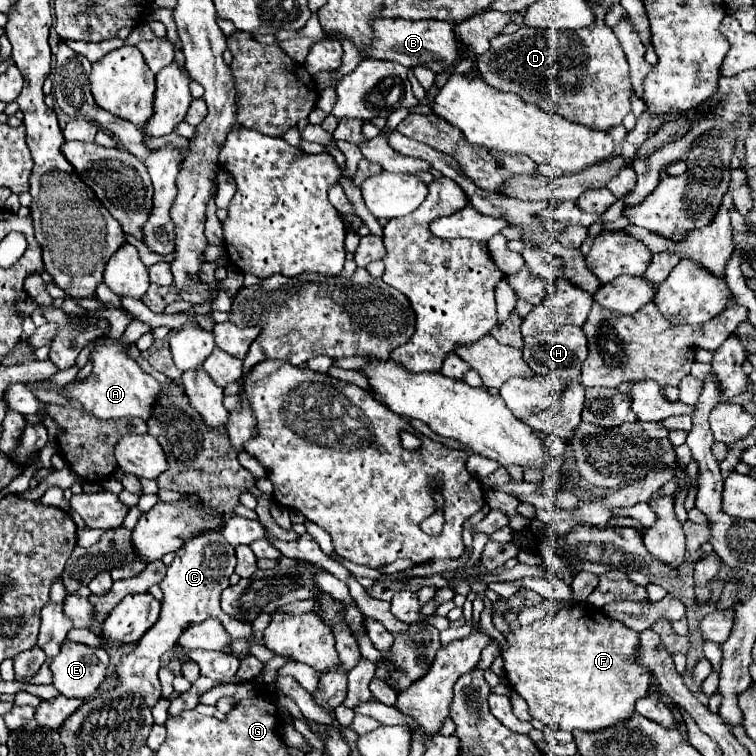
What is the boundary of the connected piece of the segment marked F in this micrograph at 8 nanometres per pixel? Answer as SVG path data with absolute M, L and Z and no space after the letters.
M576 603L558 609L550 619L538 619L530 625L522 625L506 635L506 647L502 651L504 675L508 685L526 699L532 719L542 721L548 727L564 731L598 731L628 719L634 713L636 699L644 697L650 687L650 669L634 663L634 651L638 649L638 633L624 627L620 621L610 619L602 609L590 603Z

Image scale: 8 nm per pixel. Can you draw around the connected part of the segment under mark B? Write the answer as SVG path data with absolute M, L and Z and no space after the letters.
M374 19L374 45L370 55L374 59L386 59L402 63L404 67L428 67L434 73L446 71L458 59L458 39L454 39L454 27L446 21L406 21L406 19Z

